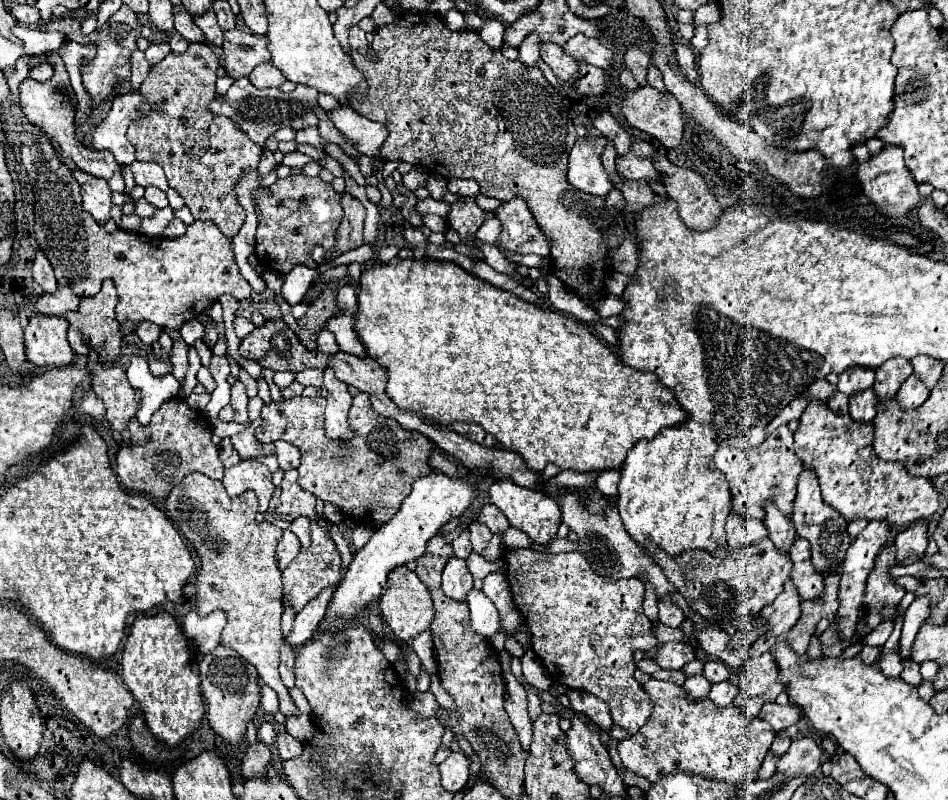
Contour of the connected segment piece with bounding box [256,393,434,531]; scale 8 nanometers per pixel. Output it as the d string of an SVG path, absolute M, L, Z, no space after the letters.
M358 393L350 407L350 427L354 429L354 439L348 443L332 443L324 437L324 397L292 397L282 401L272 401L262 407L262 425L256 429L256 439L260 443L268 441L288 441L296 445L302 453L302 463L298 467L298 483L304 491L310 491L314 497L320 497L324 503L336 505L346 519L352 519L356 525L364 525L372 531L380 529L392 515L400 509L402 501L412 491L412 483L418 477L424 477L432 471L428 457L434 449L432 441L420 433L404 431L394 419L378 415L370 405L370 395Z

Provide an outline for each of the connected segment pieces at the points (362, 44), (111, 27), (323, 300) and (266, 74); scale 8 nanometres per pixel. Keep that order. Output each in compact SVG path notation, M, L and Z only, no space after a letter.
M358 25L350 27L350 45L352 45L352 51L360 51L360 53L366 53L370 57L374 55L368 41L366 41L366 33Z
M122 5L110 19L108 23L104 23L104 27L100 31L92 31L90 35L82 35L80 33L80 21L74 19L74 17L62 17L62 19L50 19L46 25L40 27L42 31L56 31L56 33L64 33L68 41L76 41L76 43L82 43L82 45L90 45L94 43L98 47L96 51L96 57L92 61L82 61L82 81L84 81L84 87L86 91L90 93L92 101L96 105L104 103L106 99L114 97L116 91L116 83L122 83L122 81L130 81L130 55L132 51L136 51L136 41L140 37L140 21L136 17L136 13Z
M344 280L330 283L326 287L326 291L320 295L320 299L316 299L308 307L306 315L298 320L300 333L298 333L297 337L306 349L316 349L316 335L318 335L318 331L325 328L325 323L336 311L334 288L343 284Z
M262 63L260 67L256 67L250 75L248 75L250 83L258 89L266 89L266 87L280 87L286 79L284 75L272 65L272 63Z

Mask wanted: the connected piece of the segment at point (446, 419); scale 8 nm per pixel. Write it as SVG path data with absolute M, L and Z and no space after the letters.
M390 259L388 263L370 267L362 273L358 283L358 311L354 313L354 331L362 341L366 355L372 357L382 369L388 373L386 395L400 407L400 409L414 409L420 411L426 419L438 421L446 427L454 421L474 421L482 425L484 431L494 435L498 443L506 449L520 453L526 465L532 471L542 471L548 463L558 465L560 469L574 469L574 471L602 471L602 469L616 469L624 463L626 451L642 437L654 437L664 427L680 425L686 415L678 405L674 393L664 387L654 373L644 373L624 365L598 337L590 333L588 327L578 323L576 319L562 315L552 309L540 309L534 303L522 301L510 291L502 291L484 279L464 271L452 261L436 261L436 259Z

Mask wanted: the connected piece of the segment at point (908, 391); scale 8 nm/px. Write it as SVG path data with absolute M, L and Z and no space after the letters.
M912 373L900 387L898 391L898 403L902 407L920 407L930 395L930 389L922 383L922 379Z

